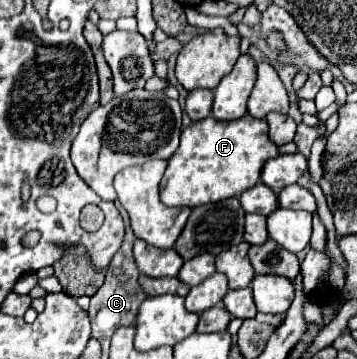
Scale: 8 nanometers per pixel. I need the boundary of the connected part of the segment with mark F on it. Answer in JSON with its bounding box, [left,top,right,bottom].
[161,115,279,207]

